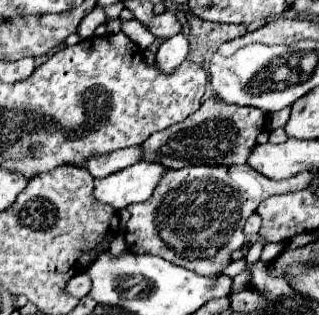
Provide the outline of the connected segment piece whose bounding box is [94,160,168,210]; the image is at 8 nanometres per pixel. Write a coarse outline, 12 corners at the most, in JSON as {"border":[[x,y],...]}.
{"border":[[142,160],[96,180],[94,196],[116,210],[146,202],[166,166]]}

